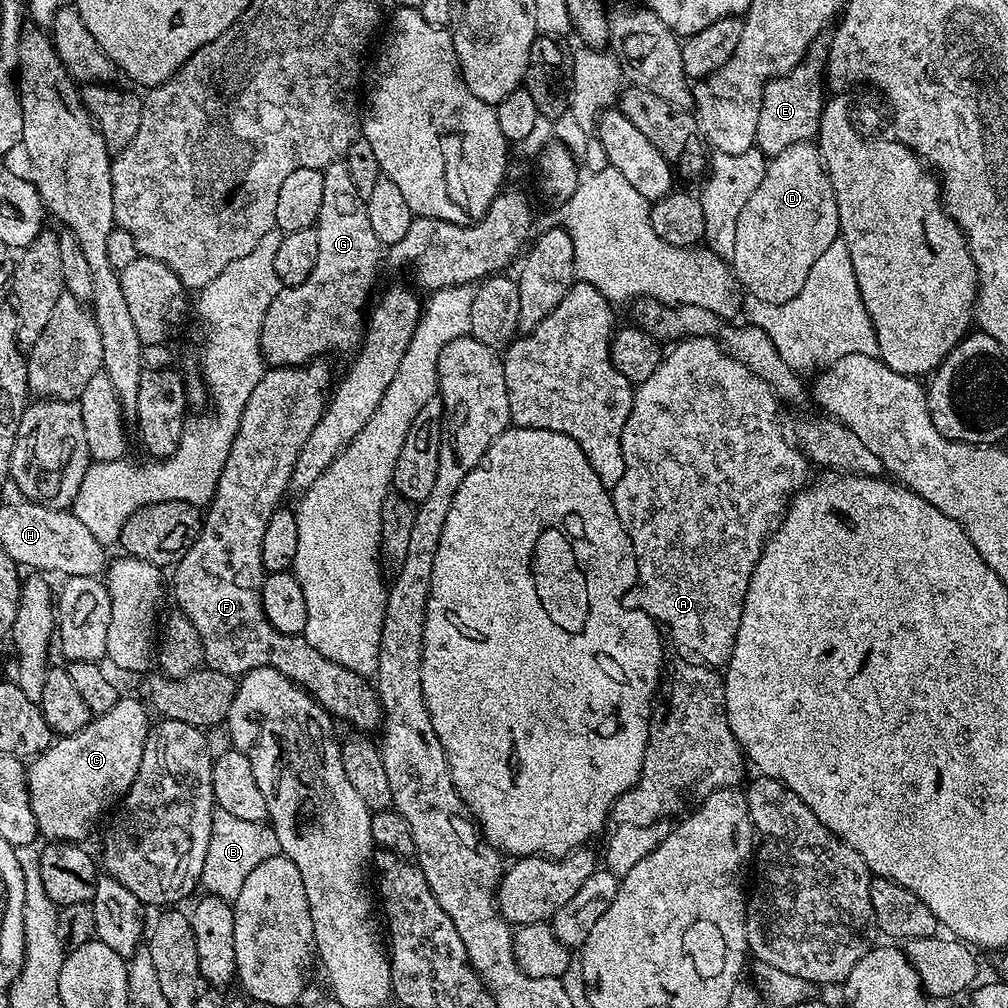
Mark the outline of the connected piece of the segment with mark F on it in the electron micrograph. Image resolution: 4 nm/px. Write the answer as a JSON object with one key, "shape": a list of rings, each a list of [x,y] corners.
{"shape":[[[317,358],[308,361],[306,366],[272,366],[264,371],[258,386],[254,386],[250,399],[246,401],[246,408],[242,410],[238,432],[234,434],[226,466],[218,478],[216,493],[207,505],[200,535],[174,566],[173,572],[176,573],[170,576],[170,588],[176,591],[176,604],[180,607],[177,609],[192,622],[194,630],[198,630],[204,651],[203,663],[207,667],[218,670],[218,674],[237,678],[255,668],[278,670],[297,686],[305,688],[328,711],[329,716],[353,724],[356,727],[353,729],[361,733],[372,734],[382,724],[380,699],[375,687],[365,677],[346,670],[344,666],[338,666],[336,662],[330,662],[328,658],[322,658],[322,654],[310,646],[303,634],[287,636],[274,630],[262,610],[262,586],[266,575],[262,566],[262,538],[266,538],[266,526],[270,526],[270,518],[281,507],[283,500],[280,499],[284,491],[289,491],[294,462],[298,462],[298,454],[302,446],[306,446],[310,430],[318,426],[320,415],[330,399],[334,376],[332,380],[332,372],[324,363],[323,359]]]}

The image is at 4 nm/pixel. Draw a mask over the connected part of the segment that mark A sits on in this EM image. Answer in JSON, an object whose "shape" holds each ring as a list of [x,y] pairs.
{"shape":[[[689,336],[679,341],[672,353],[661,359],[658,370],[646,378],[646,382],[635,385],[632,393],[632,409],[630,418],[626,418],[626,426],[622,430],[622,482],[611,488],[614,510],[634,546],[636,555],[636,578],[639,607],[657,625],[663,626],[672,635],[676,648],[680,651],[679,659],[694,664],[705,664],[707,668],[723,669],[734,650],[734,642],[738,634],[738,622],[742,622],[742,606],[746,598],[746,590],[750,586],[750,578],[754,574],[754,566],[764,549],[764,541],[768,539],[777,523],[778,517],[787,509],[797,491],[809,483],[808,468],[810,461],[803,451],[791,439],[784,437],[780,429],[781,401],[772,387],[762,378],[758,378],[742,362],[738,362],[725,350],[719,339],[710,336]]]}

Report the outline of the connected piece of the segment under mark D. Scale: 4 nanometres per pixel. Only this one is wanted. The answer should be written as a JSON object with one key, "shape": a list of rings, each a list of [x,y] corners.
{"shape":[[[805,142],[794,146],[786,146],[779,149],[773,156],[776,157],[771,157],[768,160],[768,168],[764,172],[762,182],[758,182],[758,190],[754,190],[754,194],[750,194],[750,202],[746,202],[746,206],[742,206],[742,214],[738,214],[738,234],[734,234],[734,254],[730,258],[730,267],[741,289],[748,296],[762,298],[762,302],[770,302],[771,304],[785,304],[790,302],[790,298],[794,298],[800,293],[806,282],[806,274],[810,274],[810,266],[814,266],[814,261],[825,252],[826,246],[830,246],[830,242],[838,239],[840,219],[838,218],[838,202],[834,198],[834,186],[830,186],[828,171],[824,169],[820,149],[816,147],[815,143]]]}

